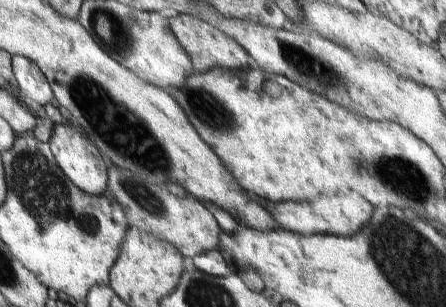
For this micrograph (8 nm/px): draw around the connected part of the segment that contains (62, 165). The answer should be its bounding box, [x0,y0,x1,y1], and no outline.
[48,125,108,197]

